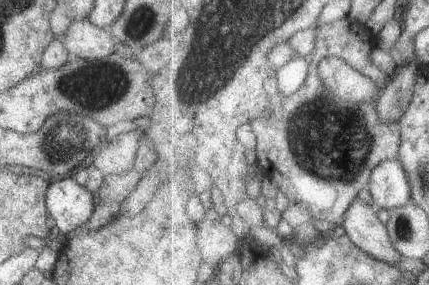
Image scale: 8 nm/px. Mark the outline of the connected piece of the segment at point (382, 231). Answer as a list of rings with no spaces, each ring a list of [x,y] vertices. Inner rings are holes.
[[[358,197],[342,225],[346,234],[368,254],[400,266],[403,254],[391,240],[389,225],[380,220],[378,209]]]

